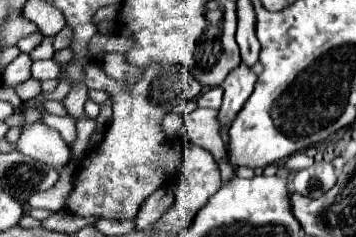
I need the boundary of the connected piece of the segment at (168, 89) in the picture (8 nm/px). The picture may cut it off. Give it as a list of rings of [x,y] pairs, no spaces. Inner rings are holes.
[[[93,61],[85,67],[85,85],[95,85],[111,95],[113,117],[103,141],[91,149],[79,163],[73,191],[65,201],[65,211],[77,217],[135,219],[141,203],[157,191],[179,167],[179,157],[161,129],[161,119],[183,99],[201,93],[201,83],[185,65],[147,65],[133,85],[123,85],[105,73]]]

